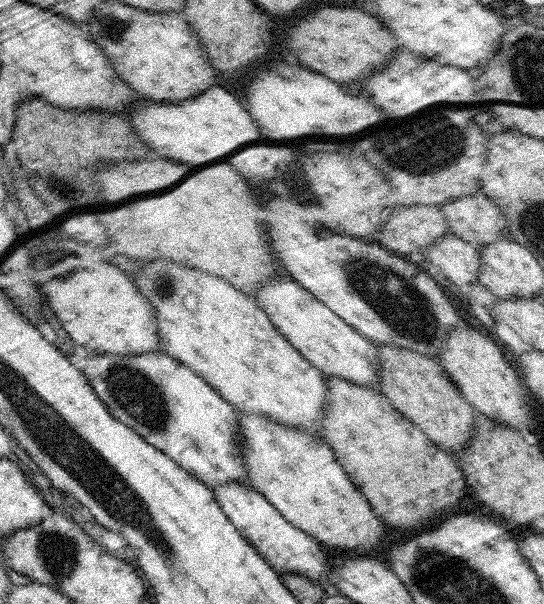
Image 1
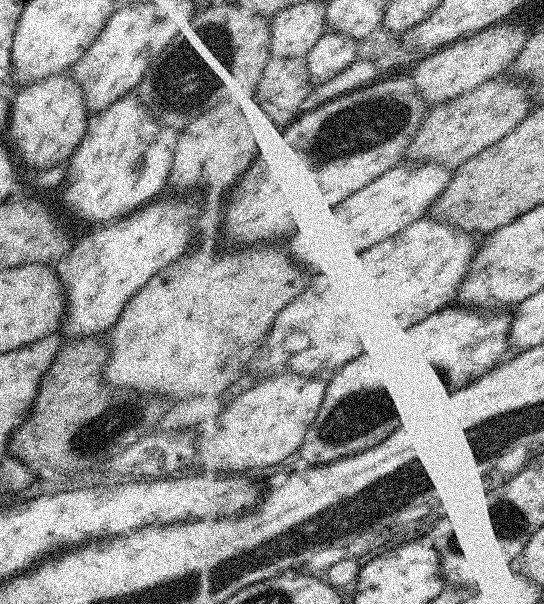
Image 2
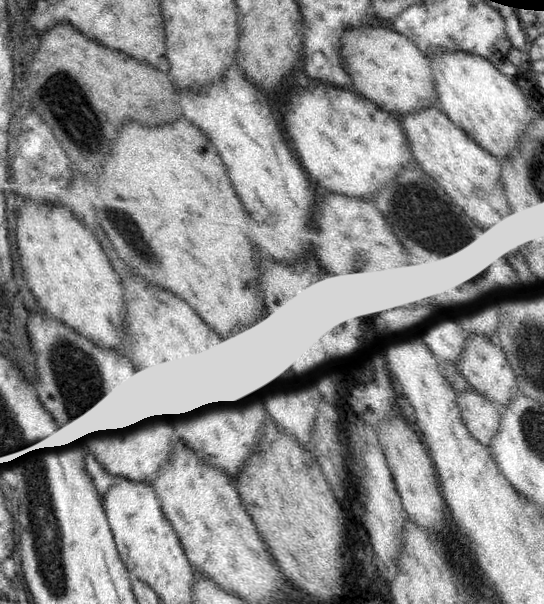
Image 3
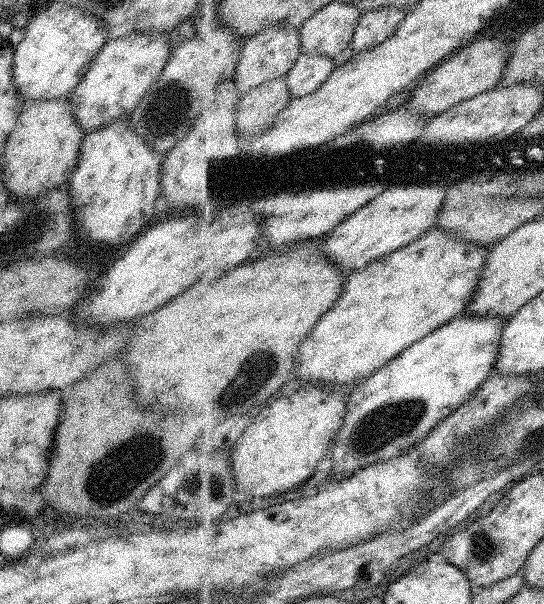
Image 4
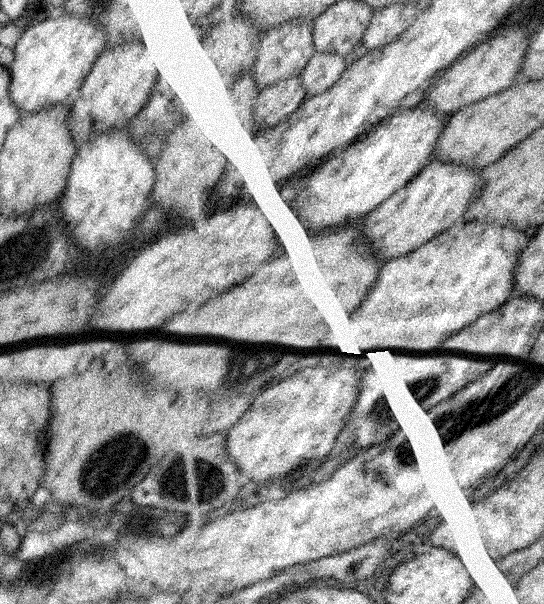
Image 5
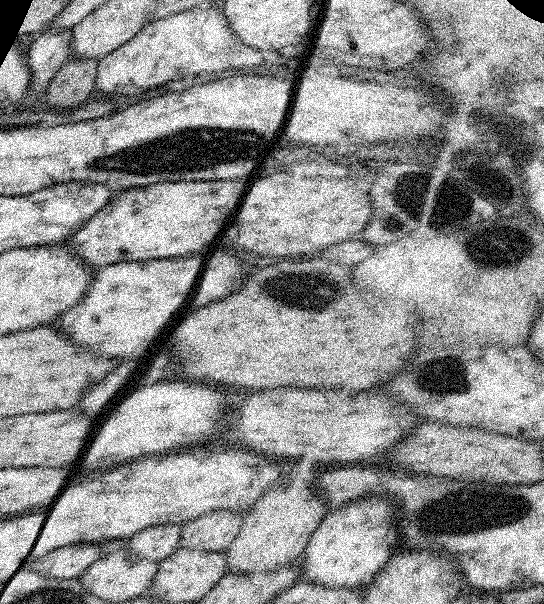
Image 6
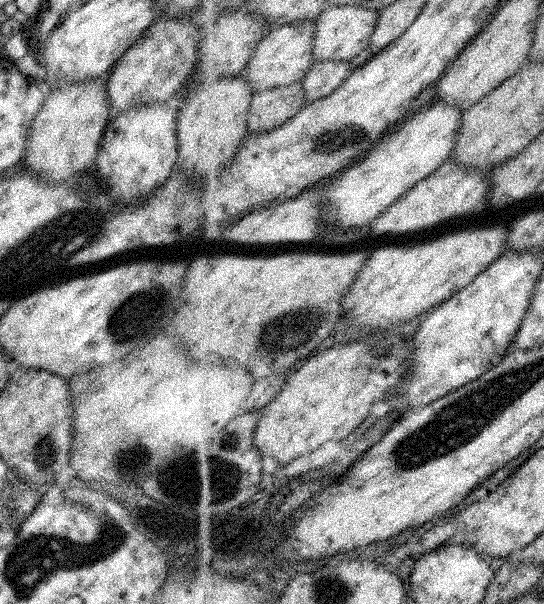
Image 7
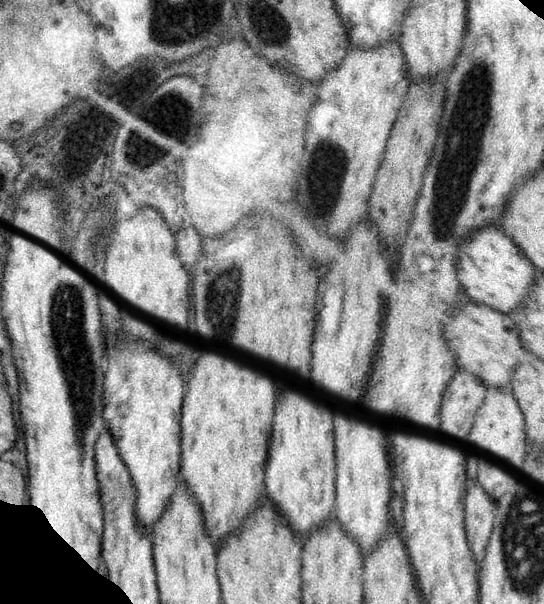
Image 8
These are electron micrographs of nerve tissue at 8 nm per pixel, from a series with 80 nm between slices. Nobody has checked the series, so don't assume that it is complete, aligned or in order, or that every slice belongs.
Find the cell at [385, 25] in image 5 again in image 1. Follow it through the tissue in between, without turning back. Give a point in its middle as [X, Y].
[532, 323]

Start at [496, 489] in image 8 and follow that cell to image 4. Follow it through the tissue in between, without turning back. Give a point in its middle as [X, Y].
[329, 33]

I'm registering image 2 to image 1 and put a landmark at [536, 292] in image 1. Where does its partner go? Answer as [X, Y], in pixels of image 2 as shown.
[378, 0]

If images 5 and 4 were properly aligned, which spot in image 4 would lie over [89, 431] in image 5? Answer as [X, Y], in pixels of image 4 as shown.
[102, 437]

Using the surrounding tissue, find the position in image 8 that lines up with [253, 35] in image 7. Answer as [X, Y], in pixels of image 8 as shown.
[527, 409]

